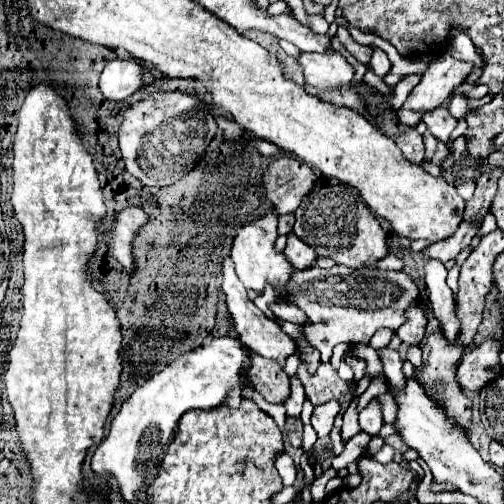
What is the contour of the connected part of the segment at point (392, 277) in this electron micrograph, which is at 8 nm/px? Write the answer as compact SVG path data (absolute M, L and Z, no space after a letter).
M333 266L329 270L297 270L285 290L289 292L287 298L311 320L309 326L303 326L303 332L309 344L321 352L323 362L331 360L333 348L341 342L369 342L379 328L399 330L405 322L405 310L409 306L421 306L421 290L409 274L379 268L353 270L347 266Z

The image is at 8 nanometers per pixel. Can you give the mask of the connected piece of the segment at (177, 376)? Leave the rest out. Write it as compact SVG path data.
M225 334L221 338L215 338L207 346L199 346L177 360L173 360L167 368L161 372L153 374L143 386L139 386L119 408L119 412L111 420L111 430L109 436L97 446L93 458L91 458L91 468L97 474L113 474L113 478L119 482L121 494L125 500L135 502L135 492L139 486L147 486L155 476L159 462L169 446L169 436L173 436L173 430L179 422L179 418L189 412L189 410L213 410L213 408L239 408L243 400L243 388L249 386L249 372L251 368L251 352L241 344L239 336Z

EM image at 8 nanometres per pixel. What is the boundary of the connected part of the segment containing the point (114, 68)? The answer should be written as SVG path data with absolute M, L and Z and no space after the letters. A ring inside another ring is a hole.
M115 58L105 66L99 78L101 94L107 100L125 100L143 86L141 74L143 74L143 68L135 58L131 60Z

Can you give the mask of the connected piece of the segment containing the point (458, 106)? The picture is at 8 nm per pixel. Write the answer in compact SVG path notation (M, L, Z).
M457 92L453 96L453 100L447 104L447 110L455 120L465 120L473 112L473 108L467 104L467 98L463 92Z

